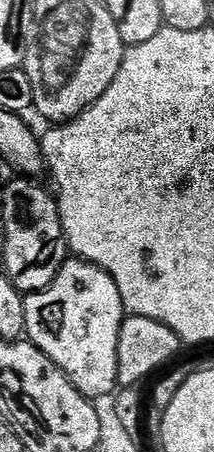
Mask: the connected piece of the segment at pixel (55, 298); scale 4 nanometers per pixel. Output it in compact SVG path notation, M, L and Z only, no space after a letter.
M67 257L48 288L25 295L25 337L88 399L107 398L119 389L118 349L120 328L128 316L116 280L91 262Z

